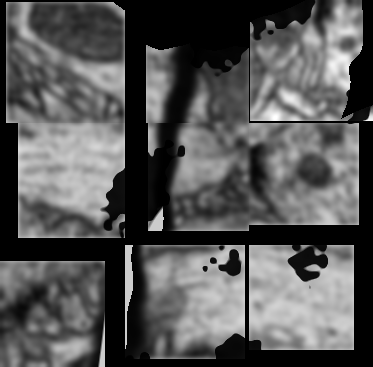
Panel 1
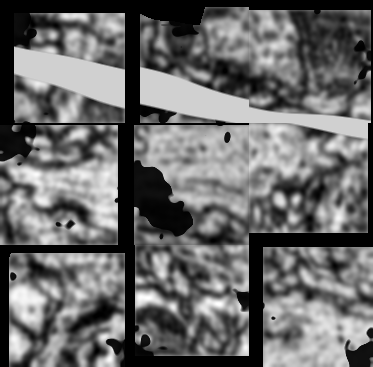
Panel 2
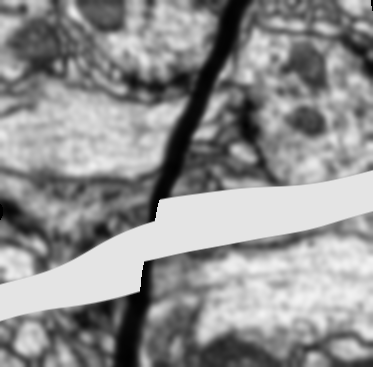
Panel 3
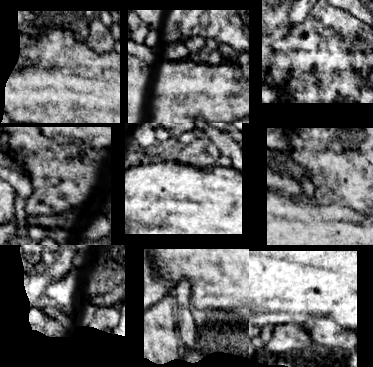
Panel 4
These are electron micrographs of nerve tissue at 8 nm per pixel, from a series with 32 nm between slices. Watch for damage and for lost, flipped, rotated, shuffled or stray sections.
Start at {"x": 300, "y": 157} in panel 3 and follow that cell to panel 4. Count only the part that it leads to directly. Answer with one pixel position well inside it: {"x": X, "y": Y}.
{"x": 356, "y": 97}

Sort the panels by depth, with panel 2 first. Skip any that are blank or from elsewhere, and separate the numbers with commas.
2, 3, 1, 4

